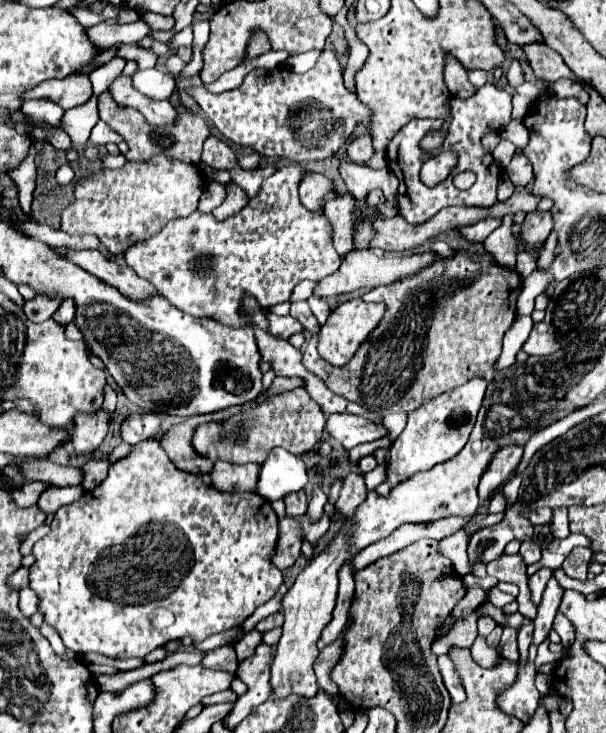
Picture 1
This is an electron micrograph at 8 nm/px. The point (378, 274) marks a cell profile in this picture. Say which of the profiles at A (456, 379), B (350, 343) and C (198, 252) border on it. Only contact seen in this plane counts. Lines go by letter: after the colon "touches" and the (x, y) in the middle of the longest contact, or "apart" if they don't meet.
A: touches (403, 278)
B: touches (353, 295)
C: touches (331, 272)

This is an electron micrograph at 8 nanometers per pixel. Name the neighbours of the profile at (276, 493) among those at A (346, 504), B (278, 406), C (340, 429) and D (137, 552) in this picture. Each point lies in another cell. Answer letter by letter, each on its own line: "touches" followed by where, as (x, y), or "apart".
A: apart
B: touches (280, 446)
C: apart
D: touches (263, 496)

